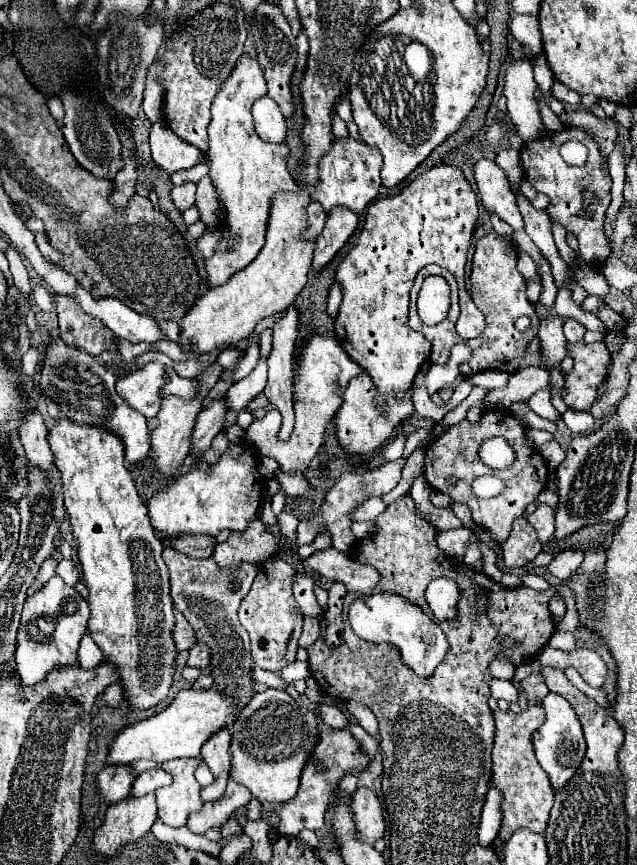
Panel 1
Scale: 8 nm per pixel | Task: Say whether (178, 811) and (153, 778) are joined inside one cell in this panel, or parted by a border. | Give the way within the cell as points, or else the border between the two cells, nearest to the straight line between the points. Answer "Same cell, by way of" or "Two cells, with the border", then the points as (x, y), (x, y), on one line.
Two cells, with the border (155, 793), (159, 788), (171, 785), (171, 782), (173, 781), (170, 773), (164, 771), (160, 767)

